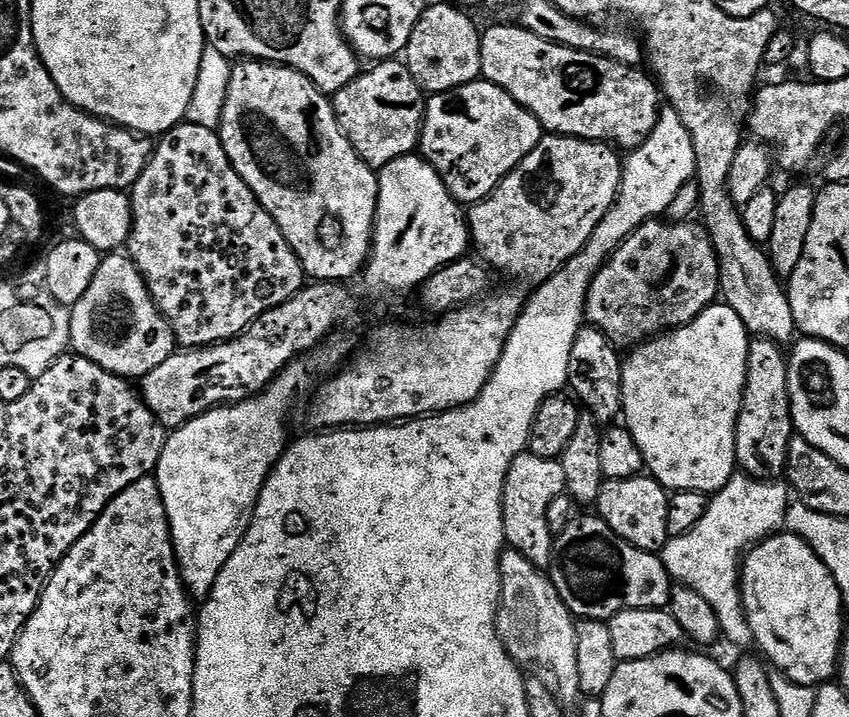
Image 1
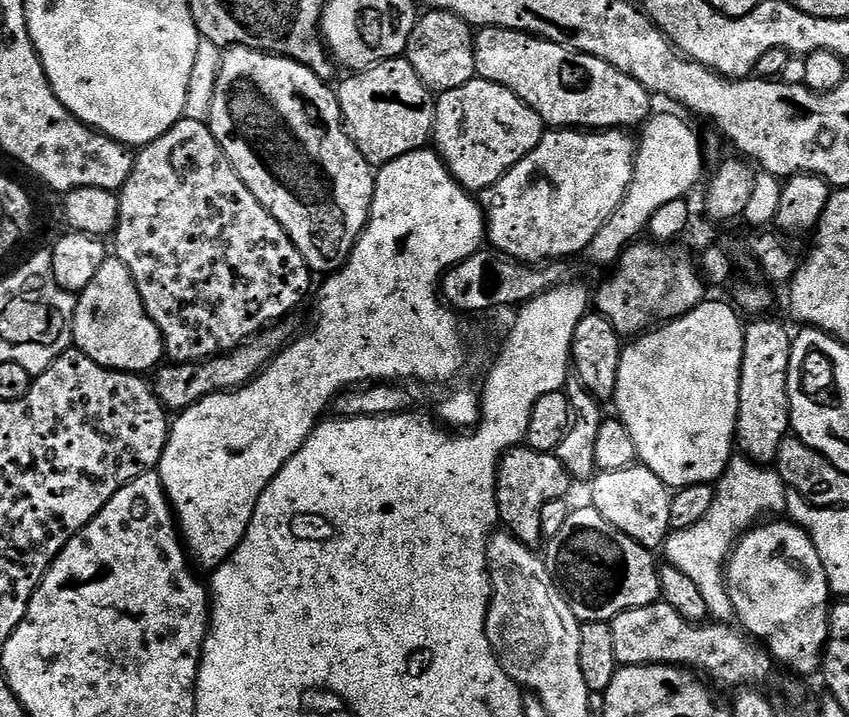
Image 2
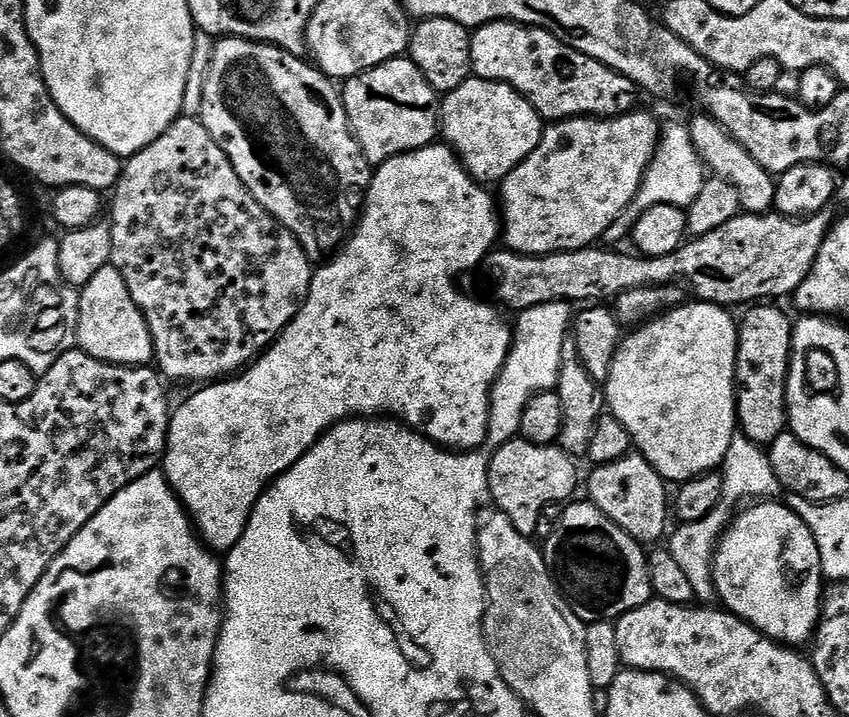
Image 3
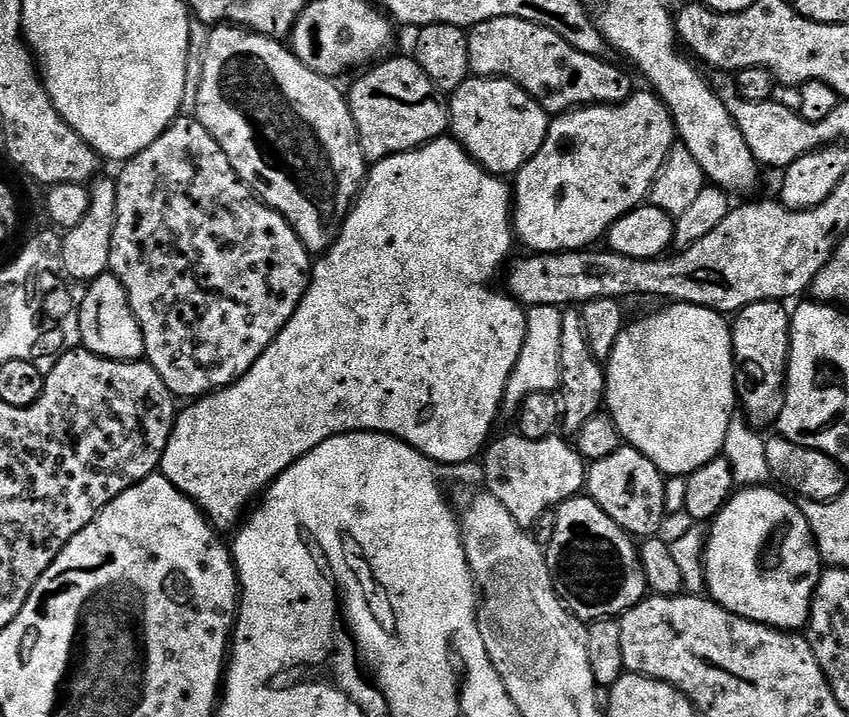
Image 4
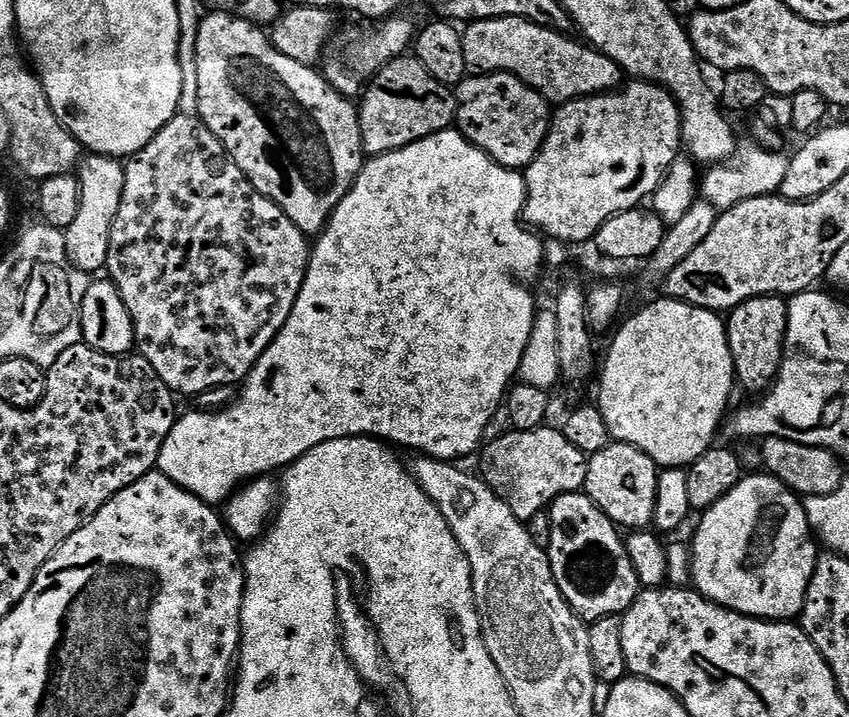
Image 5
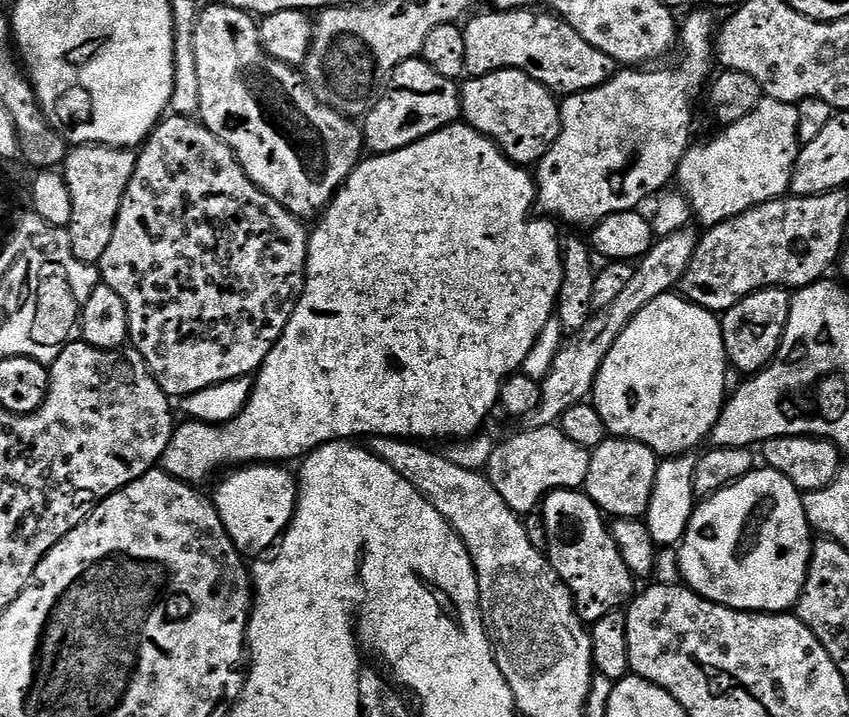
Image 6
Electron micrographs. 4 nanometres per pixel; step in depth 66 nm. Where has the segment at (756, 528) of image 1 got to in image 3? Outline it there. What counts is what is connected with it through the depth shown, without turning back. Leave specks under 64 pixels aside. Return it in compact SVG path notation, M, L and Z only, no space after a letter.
M743 434L736 435L726 449L726 458L722 465L722 498L718 506L714 506L714 510L710 510L710 514L706 514L702 522L680 524L677 532L671 533L672 541L670 536L666 544L686 573L690 586L694 586L697 601L712 602L717 599L716 583L712 577L712 559L716 557L716 546L720 543L725 528L731 525L737 509L745 502L775 501L779 497L776 495L781 495L781 492L778 474L774 474L774 466L770 466L767 451L761 445L750 442L750 438L746 438Z

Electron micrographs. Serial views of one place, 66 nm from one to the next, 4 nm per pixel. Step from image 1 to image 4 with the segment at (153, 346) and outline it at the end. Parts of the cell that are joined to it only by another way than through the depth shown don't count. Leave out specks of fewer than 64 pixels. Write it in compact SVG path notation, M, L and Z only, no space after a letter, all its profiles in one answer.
M111 274L100 276L87 285L88 293L84 301L79 301L80 344L95 356L105 356L111 360L138 360L144 356L142 330L130 310L126 290L122 282Z

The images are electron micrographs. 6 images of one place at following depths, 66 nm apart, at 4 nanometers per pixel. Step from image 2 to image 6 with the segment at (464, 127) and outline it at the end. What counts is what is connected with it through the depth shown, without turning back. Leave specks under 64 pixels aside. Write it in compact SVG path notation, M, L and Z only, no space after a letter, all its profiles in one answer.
M513 68L465 79L460 88L463 123L490 138L504 151L507 160L521 166L539 164L554 146L560 133L560 105L561 101L542 82Z

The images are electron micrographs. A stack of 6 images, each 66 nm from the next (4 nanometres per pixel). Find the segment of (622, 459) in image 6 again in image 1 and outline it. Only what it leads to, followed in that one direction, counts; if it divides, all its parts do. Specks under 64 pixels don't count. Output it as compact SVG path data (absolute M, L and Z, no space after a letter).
M641 474L625 480L607 481L594 505L600 519L626 542L657 554L663 553L670 539L666 530L666 510L668 509L669 489L662 487L651 475Z

